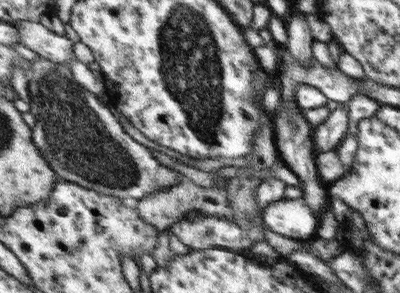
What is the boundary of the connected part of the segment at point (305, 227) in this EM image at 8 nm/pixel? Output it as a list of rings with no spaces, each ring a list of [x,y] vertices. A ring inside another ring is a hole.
[[[285,198],[274,202],[264,211],[263,223],[272,231],[289,239],[312,239],[316,237],[320,222],[308,203],[304,198]]]

